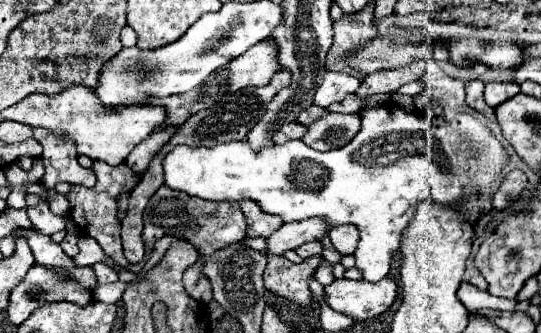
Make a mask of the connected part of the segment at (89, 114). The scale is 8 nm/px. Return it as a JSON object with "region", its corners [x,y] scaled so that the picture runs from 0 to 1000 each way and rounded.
{"region":[[[135,258],[105,288],[54,288],[46,354],[54,354],[46,360],[50,378],[83,384],[113,414],[120,408],[120,420],[135,420],[142,441],[142,468],[165,468],[168,480],[187,480],[205,498],[220,498],[261,420],[268,420],[290,378],[301,372],[305,324],[261,318],[209,336],[201,318],[190,318],[179,300],[179,282],[165,276],[153,258]]]}

